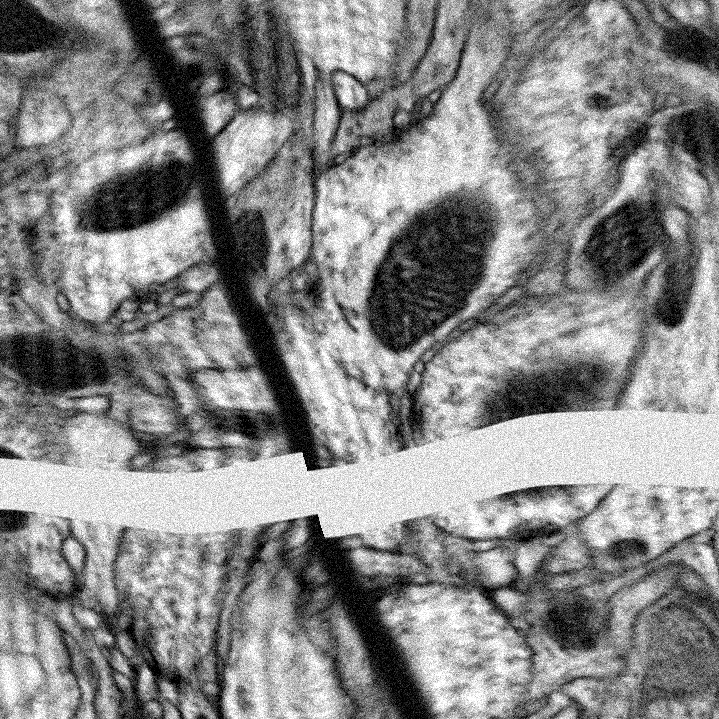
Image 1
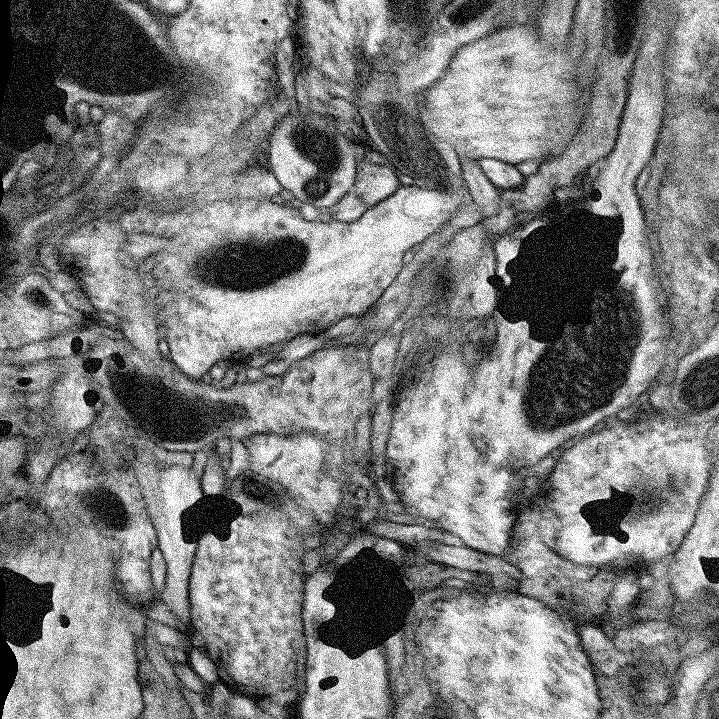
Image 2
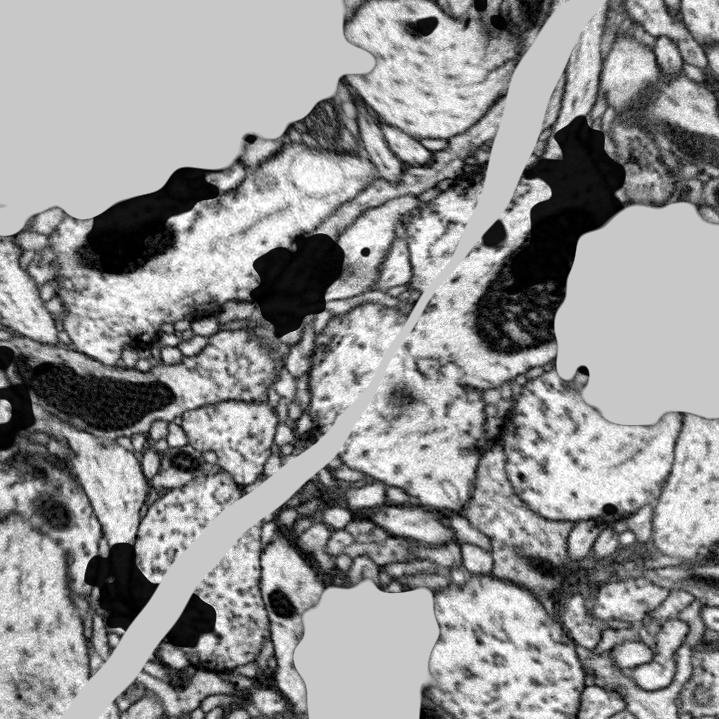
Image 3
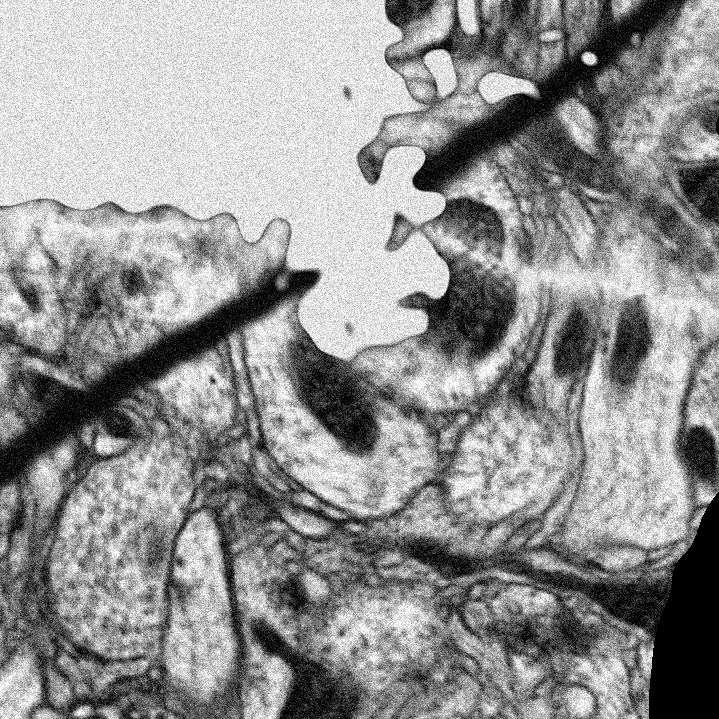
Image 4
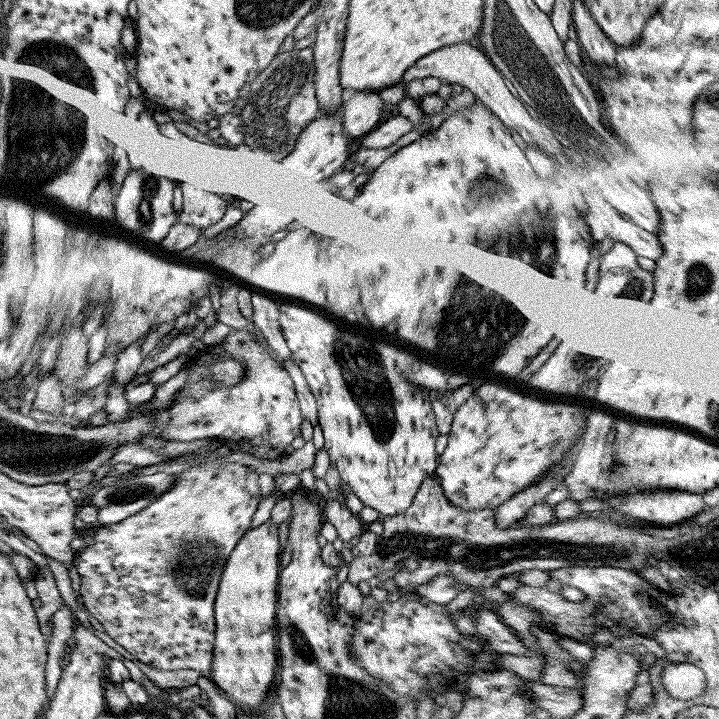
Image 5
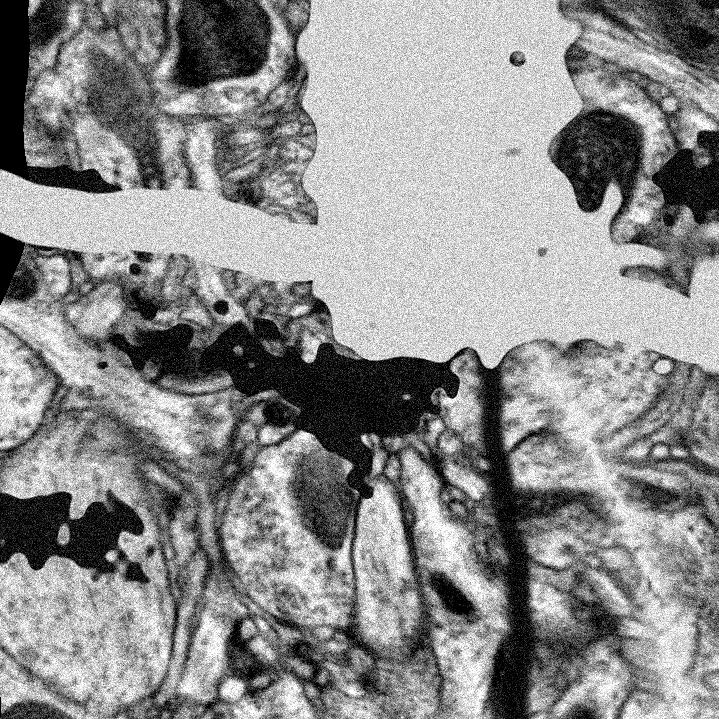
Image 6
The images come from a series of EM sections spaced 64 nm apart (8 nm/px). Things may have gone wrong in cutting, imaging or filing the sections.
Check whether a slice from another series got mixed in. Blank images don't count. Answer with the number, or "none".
none

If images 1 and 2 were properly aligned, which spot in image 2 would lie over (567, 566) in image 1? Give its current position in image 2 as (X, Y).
(650, 616)

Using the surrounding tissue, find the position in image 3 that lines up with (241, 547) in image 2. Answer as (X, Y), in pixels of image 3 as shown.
(178, 518)

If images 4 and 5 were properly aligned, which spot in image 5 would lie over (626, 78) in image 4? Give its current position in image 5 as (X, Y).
(622, 64)

